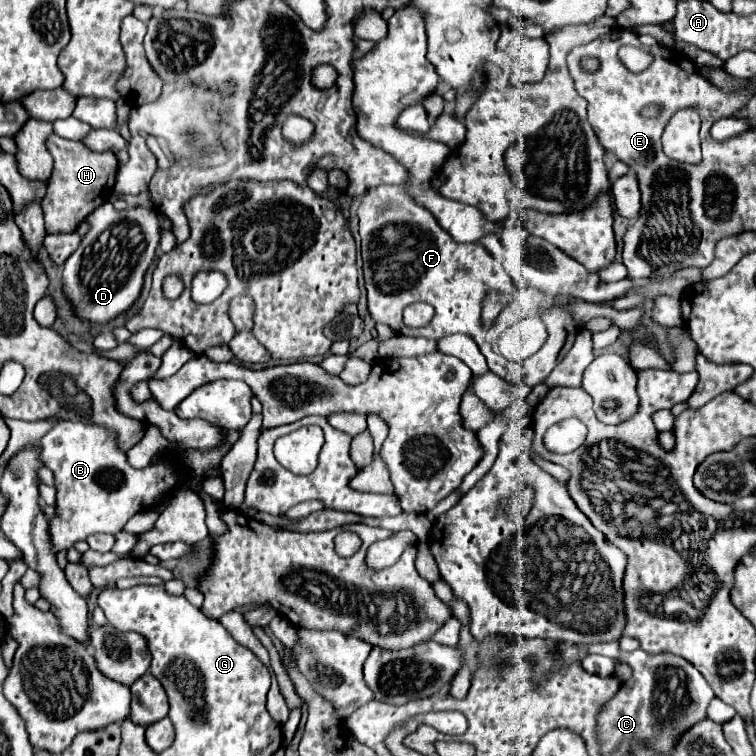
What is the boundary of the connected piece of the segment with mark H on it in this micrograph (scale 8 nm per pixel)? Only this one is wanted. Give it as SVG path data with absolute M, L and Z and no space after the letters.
M55 134L47 138L47 148L55 158L55 166L49 178L47 198L43 198L41 204L45 214L45 228L47 234L73 232L95 208L109 200L115 184L117 158L113 152L93 152L83 142L63 140Z

